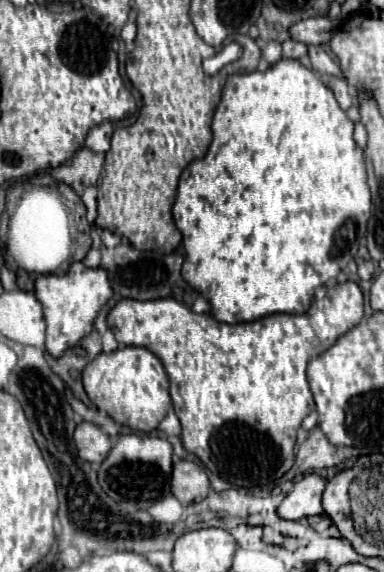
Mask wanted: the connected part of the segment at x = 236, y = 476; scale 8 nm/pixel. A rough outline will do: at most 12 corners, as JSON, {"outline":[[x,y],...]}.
{"outline":[[166,297],[108,327],[170,377],[182,443],[236,487],[294,465],[308,361],[364,315],[220,323]]}

